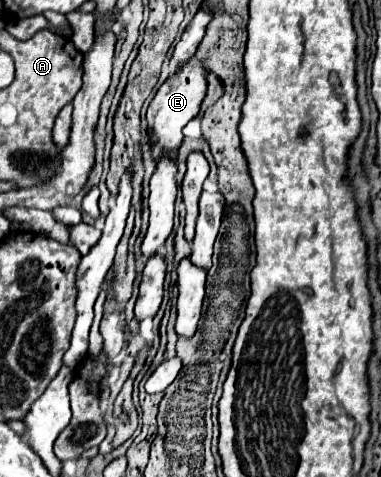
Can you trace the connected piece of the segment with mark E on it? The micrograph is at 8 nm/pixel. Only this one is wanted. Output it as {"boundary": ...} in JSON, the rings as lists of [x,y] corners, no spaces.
{"boundary":[[[190,58],[180,66],[178,72],[174,72],[156,92],[148,106],[148,122],[150,122],[150,140],[152,140],[152,152],[156,156],[162,156],[164,152],[176,152],[182,144],[182,128],[198,114],[200,104],[206,96],[206,66],[198,58]]]}

